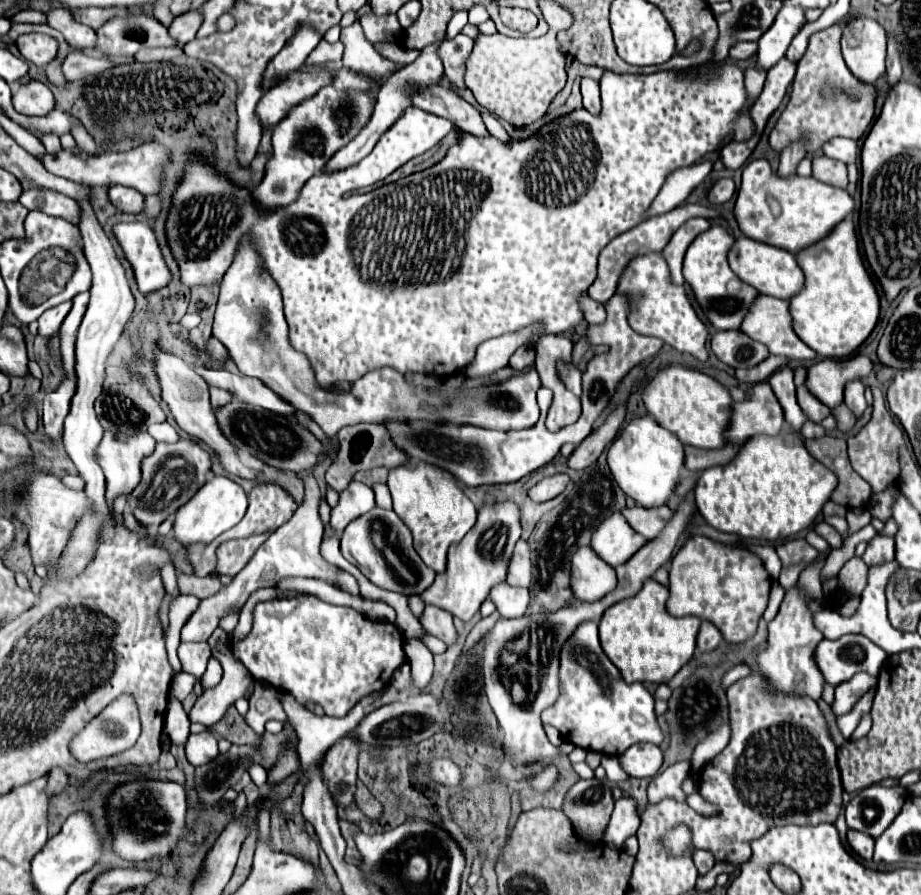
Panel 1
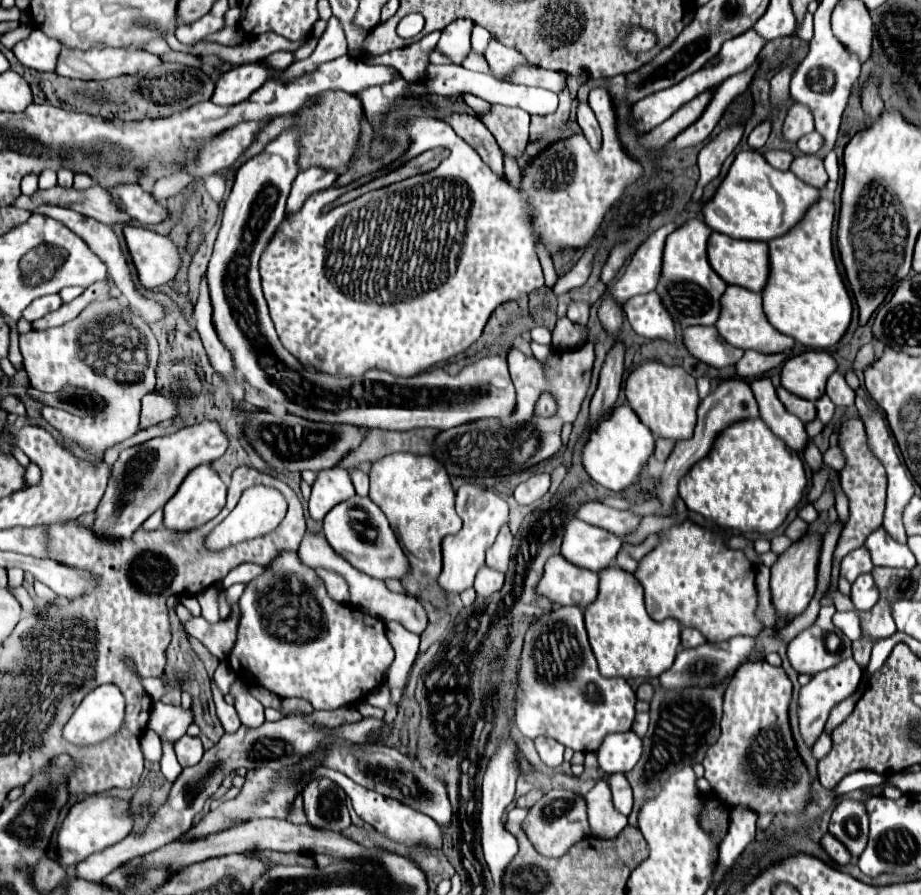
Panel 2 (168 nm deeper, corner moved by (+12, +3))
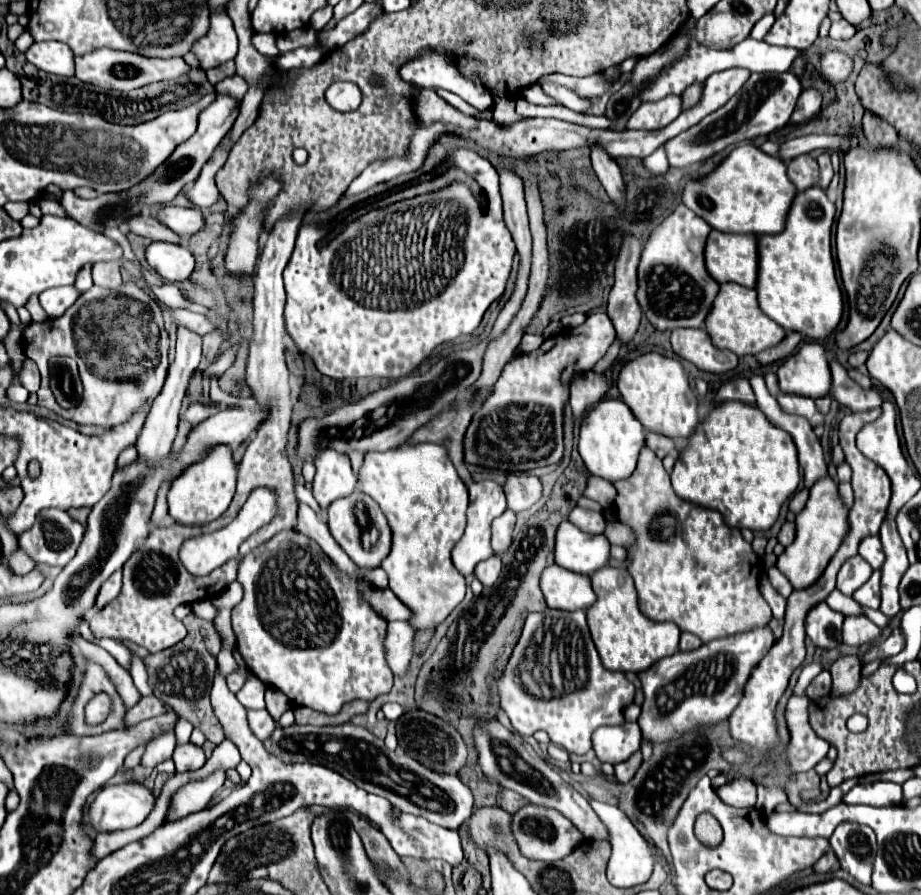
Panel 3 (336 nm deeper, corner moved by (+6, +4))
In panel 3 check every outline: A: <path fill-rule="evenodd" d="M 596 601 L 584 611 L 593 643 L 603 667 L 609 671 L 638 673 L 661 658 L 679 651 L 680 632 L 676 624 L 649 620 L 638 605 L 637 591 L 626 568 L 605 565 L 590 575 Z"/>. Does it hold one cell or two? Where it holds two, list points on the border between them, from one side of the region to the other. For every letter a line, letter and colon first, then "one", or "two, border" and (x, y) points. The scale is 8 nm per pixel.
A: one

